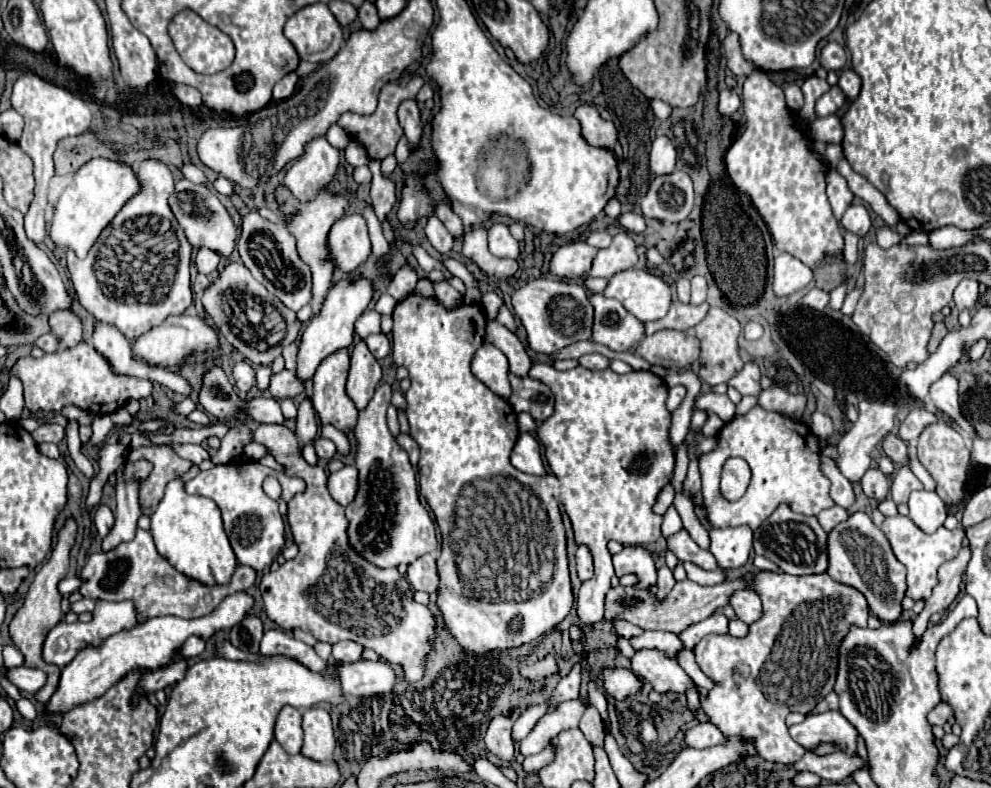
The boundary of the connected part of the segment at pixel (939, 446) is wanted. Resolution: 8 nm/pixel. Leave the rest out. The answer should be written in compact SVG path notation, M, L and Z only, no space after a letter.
M939 419L937 423L925 427L925 431L921 433L917 443L917 457L927 467L931 477L937 481L937 495L947 505L957 505L963 499L963 483L967 479L969 463L971 463L965 437L953 425Z

